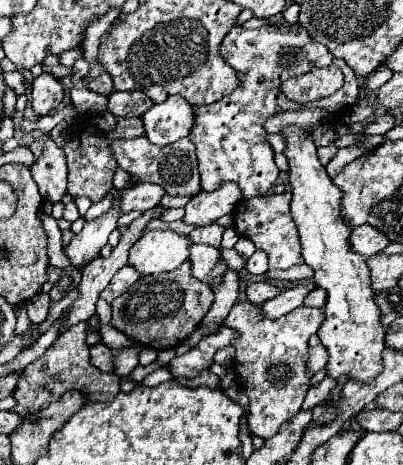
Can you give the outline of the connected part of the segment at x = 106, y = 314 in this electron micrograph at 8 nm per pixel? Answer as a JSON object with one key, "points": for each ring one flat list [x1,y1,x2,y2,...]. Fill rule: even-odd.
{"points":[[102,298,96,303,96,312,98,312,98,316,100,316,100,322,104,324,104,326,110,326,110,322,112,322,112,310,109,304,106,304]]}

